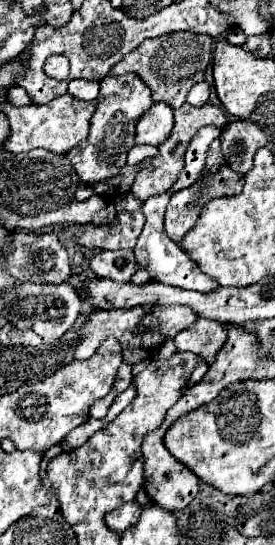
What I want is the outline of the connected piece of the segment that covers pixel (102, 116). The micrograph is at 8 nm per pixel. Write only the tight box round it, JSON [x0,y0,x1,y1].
[67,76,153,184]

